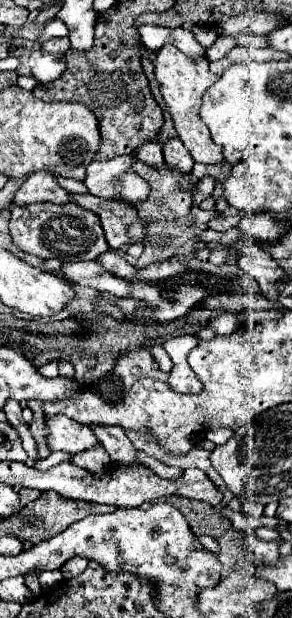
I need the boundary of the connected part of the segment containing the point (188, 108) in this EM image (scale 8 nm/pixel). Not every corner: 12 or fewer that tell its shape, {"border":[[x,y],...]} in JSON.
{"border":[[175,46],[153,66],[175,130],[203,164],[223,162],[199,118],[203,94],[219,80],[209,60]]}

